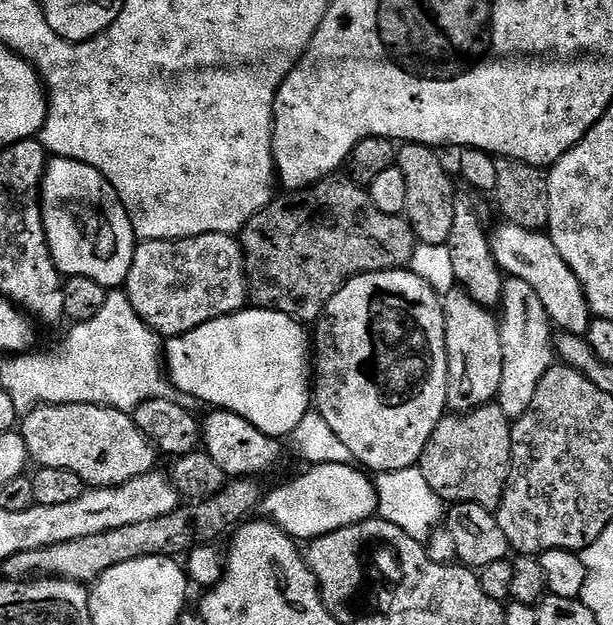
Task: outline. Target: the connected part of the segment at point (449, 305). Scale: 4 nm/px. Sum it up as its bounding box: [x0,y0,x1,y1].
[442,290,501,413]

